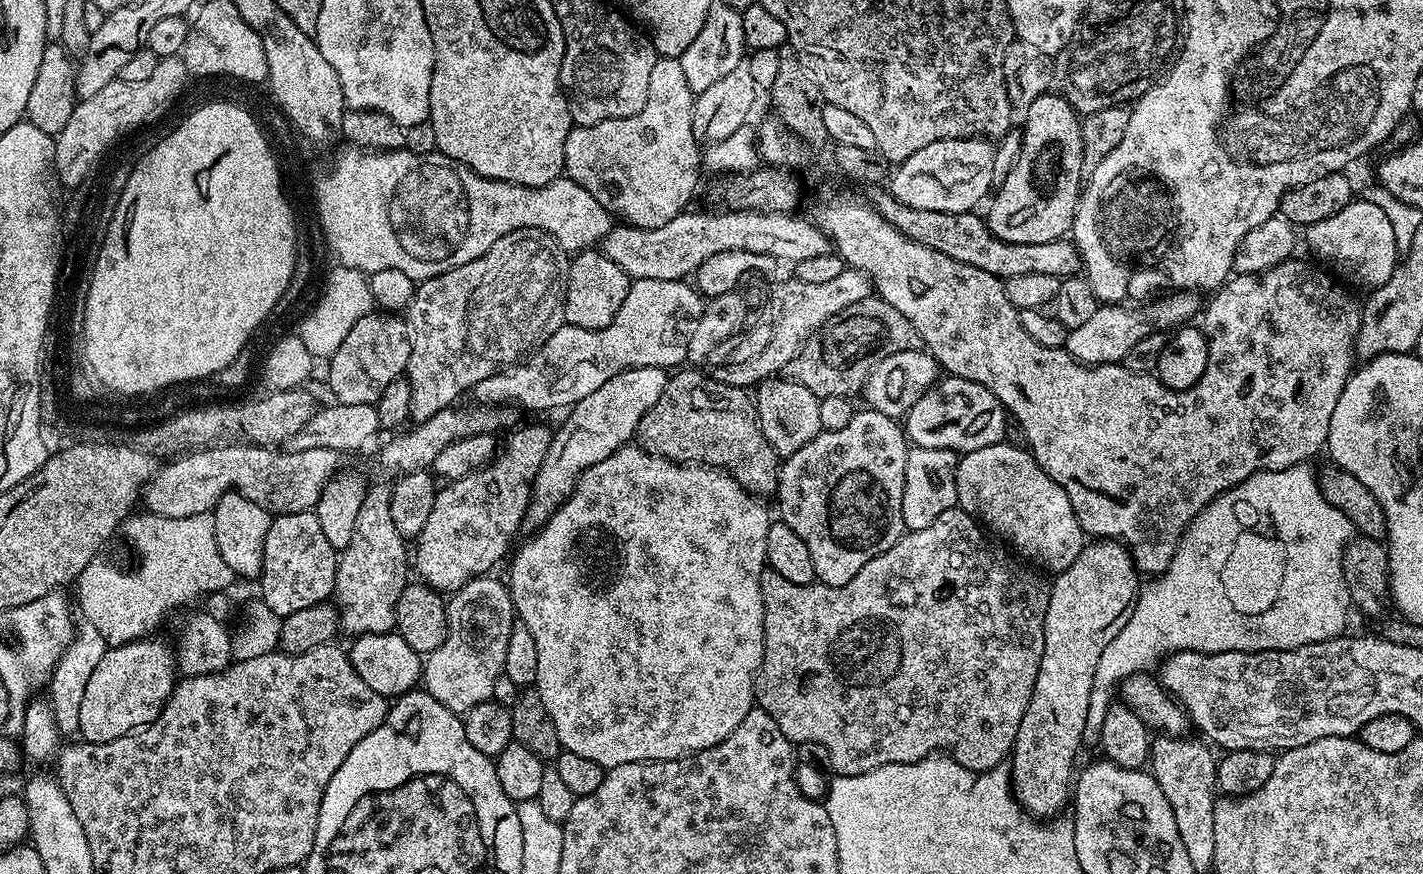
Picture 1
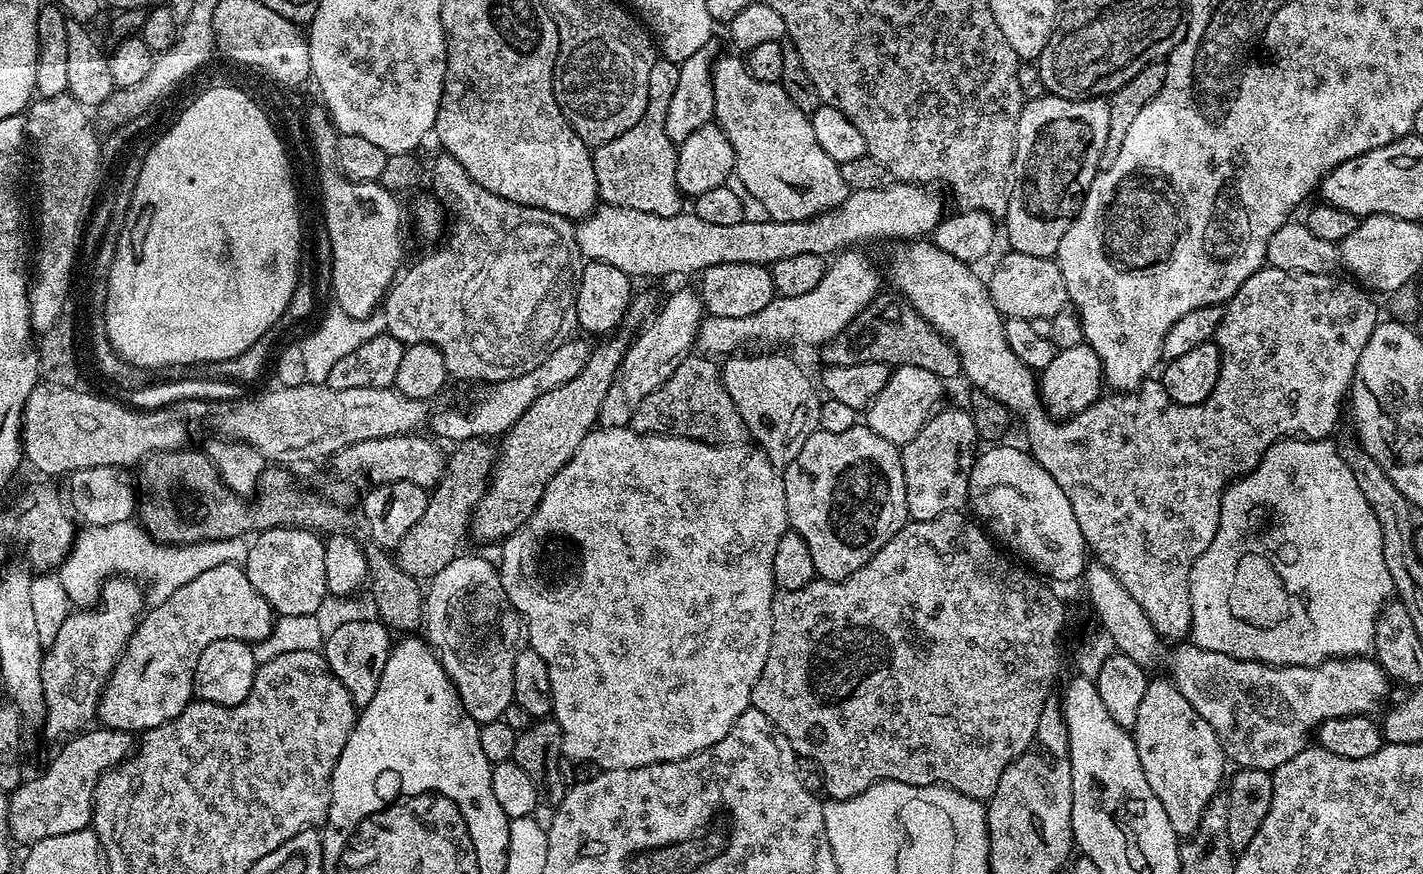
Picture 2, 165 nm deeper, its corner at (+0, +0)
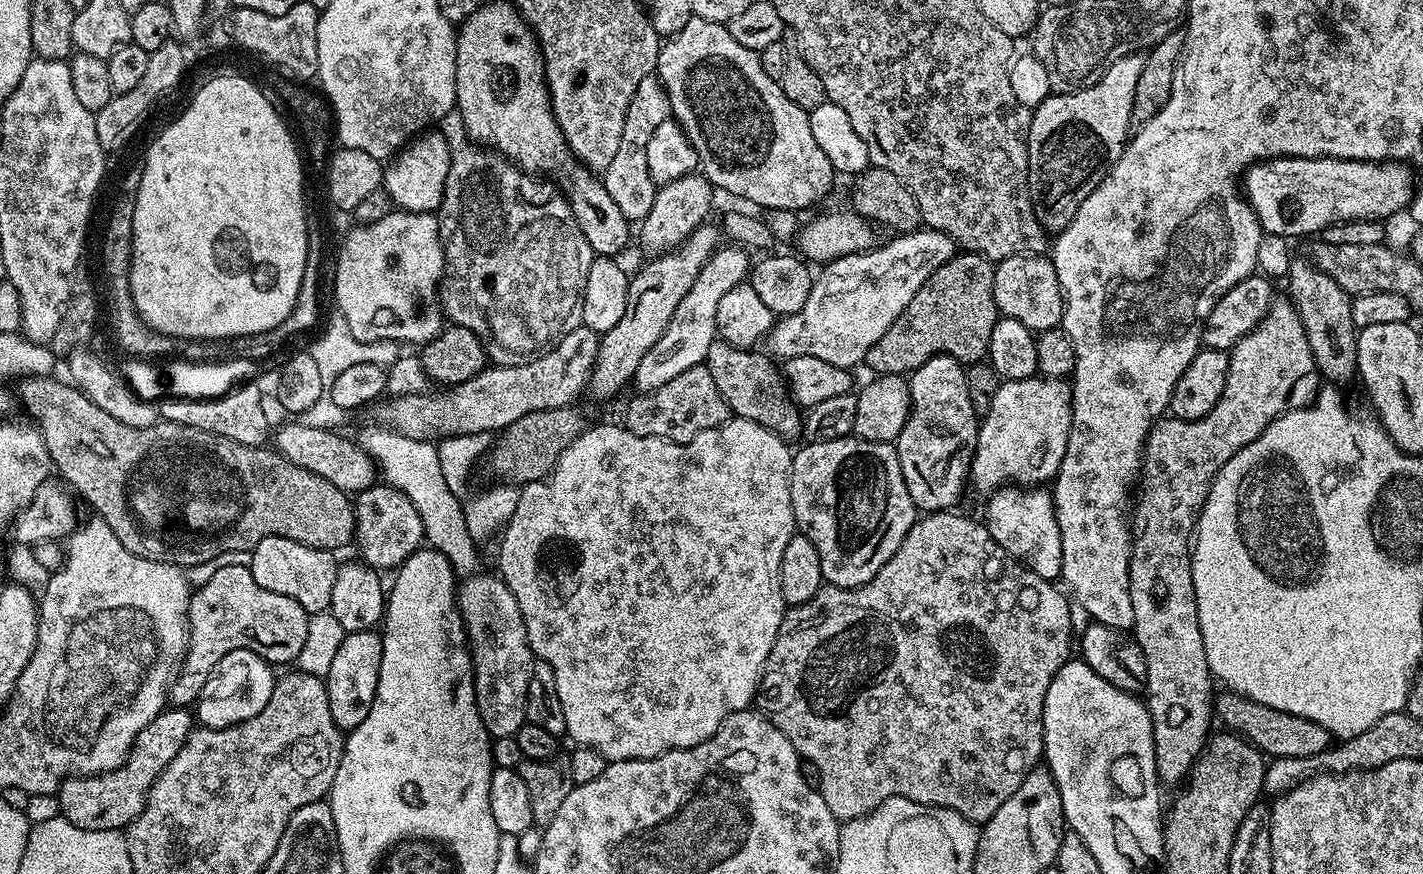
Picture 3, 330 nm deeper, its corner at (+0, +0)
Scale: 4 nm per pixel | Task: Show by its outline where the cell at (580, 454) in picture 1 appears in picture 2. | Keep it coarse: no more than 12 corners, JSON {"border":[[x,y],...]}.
{"border":[[688,288],[629,343],[599,423],[634,410],[689,356],[706,309]]}

